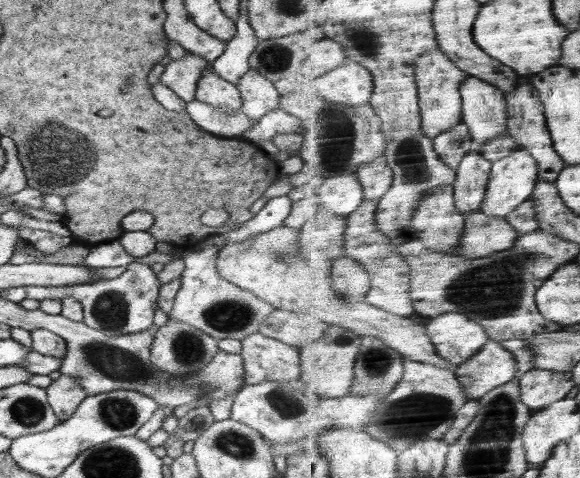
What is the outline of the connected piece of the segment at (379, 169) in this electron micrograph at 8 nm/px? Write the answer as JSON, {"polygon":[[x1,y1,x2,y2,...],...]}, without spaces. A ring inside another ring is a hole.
{"polygon":[[384,155,373,162,361,165,357,172,365,187,365,198,368,201,380,203,383,195,392,189,394,170]]}

